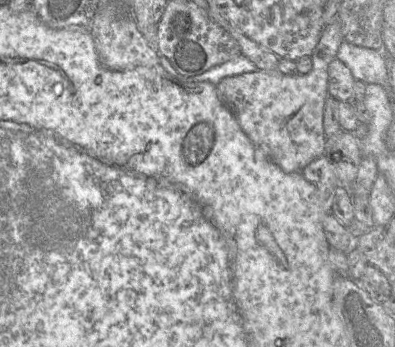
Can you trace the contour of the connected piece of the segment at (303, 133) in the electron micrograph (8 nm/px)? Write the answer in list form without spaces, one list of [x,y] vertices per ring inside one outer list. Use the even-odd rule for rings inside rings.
[[[337,19],[324,28],[320,41],[310,56],[313,66],[308,74],[285,75],[279,70],[257,70],[225,77],[216,84],[220,101],[235,116],[250,142],[286,172],[300,172],[311,161],[324,156],[326,136],[323,116],[325,103],[329,97],[328,66],[337,58],[338,49],[343,41],[341,23]]]

